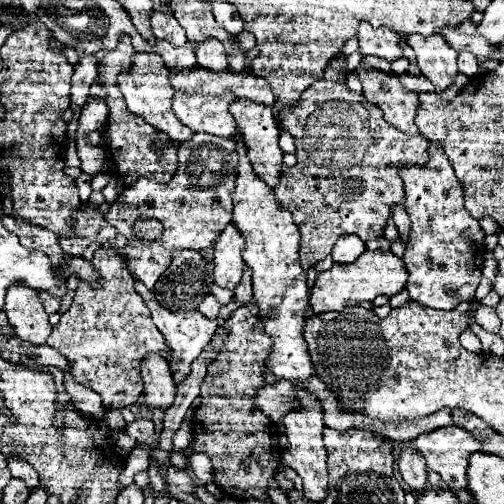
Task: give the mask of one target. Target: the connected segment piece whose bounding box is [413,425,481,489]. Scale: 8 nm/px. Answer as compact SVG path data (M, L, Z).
M449 425L431 433L423 433L413 441L427 467L441 475L451 489L467 487L467 459L473 451L481 449L481 443L463 427Z

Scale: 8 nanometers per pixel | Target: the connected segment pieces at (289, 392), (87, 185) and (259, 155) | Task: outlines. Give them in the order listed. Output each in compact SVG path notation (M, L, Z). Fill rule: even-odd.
M289 381L265 383L255 391L253 403L273 421L279 423L283 415L295 409L295 389Z
M81 173L81 177L75 179L75 181L77 181L79 193L81 193L81 201L87 201L89 195L91 195L91 177L85 175L85 173Z
M249 99L231 103L229 111L245 137L247 157L251 159L253 171L257 171L257 167L281 165L283 151L279 149L279 125L273 111L267 105Z

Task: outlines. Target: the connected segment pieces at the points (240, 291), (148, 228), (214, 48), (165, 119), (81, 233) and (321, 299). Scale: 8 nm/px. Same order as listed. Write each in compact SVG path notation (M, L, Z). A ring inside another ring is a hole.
M245 267L243 279L241 279L241 283L235 287L233 293L235 293L235 301L239 301L239 303L249 303L249 301L251 301L253 291L251 291L251 269L249 269L249 267Z
M139 219L133 225L133 233L135 233L135 237L143 237L145 241L155 241L155 237L159 237L159 233L163 233L163 225L155 219Z
M203 41L203 45L195 45L195 55L201 67L211 71L223 71L227 67L227 55L219 41Z
M137 53L137 55L133 57L133 67L131 67L131 71L121 73L119 79L117 79L117 83L119 83L121 91L123 91L123 97L125 97L125 101L127 101L129 111L141 115L141 117L143 117L149 125L153 125L157 131L167 133L167 137L171 137L171 141L175 141L175 143L189 141L189 139L193 137L191 129L187 129L187 127L175 117L175 113L173 113L173 109L171 109L173 93L175 93L177 89L173 89L171 85L159 85L159 83L157 83L157 81L159 81L157 77L153 79L151 75L141 75L141 73L139 73L139 63L141 63L141 53Z
M85 205L81 207L75 215L75 237L61 237L61 245L63 251L69 255L83 255L83 249L93 245L99 247L107 241L111 241L113 247L121 249L127 239L123 235L119 235L105 219L103 213L97 211L97 207L93 205Z
M365 251L359 255L357 261L353 263L333 263L331 269L321 271L317 275L317 281L313 289L309 291L309 305L315 315L323 311L343 311L345 307L351 305L361 305L365 301L373 303L377 295L395 295L399 293L407 283L407 269L405 263L395 257L391 251L379 253L379 251Z

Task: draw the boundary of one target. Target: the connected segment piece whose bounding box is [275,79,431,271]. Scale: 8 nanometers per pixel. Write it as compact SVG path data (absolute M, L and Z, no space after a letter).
M319 79L315 85L309 85L309 89L303 91L303 97L301 97L295 105L287 105L287 107L279 109L277 117L279 117L279 121L283 123L283 127L293 135L295 147L297 147L297 153L295 153L295 155L297 155L297 165L293 165L293 167L289 167L289 169L283 171L281 183L279 183L277 189L275 189L275 197L277 197L277 201L279 201L279 207L291 211L293 221L295 221L295 225L297 225L299 231L301 231L301 243L299 243L301 267L307 271L309 265L315 265L317 261L325 259L325 257L331 253L331 247L335 245L337 237L341 237L341 235L345 235L345 233L355 233L355 235L359 235L363 241L381 237L381 235L383 235L383 229L385 229L385 223L391 219L393 207L395 207L395 205L403 205L405 193L403 193L403 181L401 181L401 177L399 177L401 165L405 165L405 163L425 165L425 163L427 163L427 157L429 157L427 147L431 145L431 141L429 141L427 137L423 137L421 133L419 133L419 135L405 135L403 131L395 129L393 125L389 125L389 123L383 119L383 113L381 113L381 109L379 109L377 105L371 105L369 101L365 101L365 103L353 103L353 91L349 91L347 85L335 83L335 81L327 81L327 79Z

